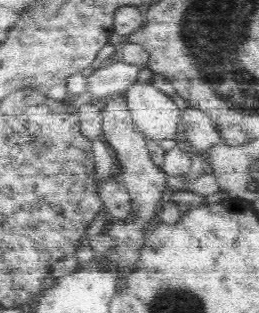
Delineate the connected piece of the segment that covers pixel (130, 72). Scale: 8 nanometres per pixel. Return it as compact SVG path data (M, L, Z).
M109 62L104 63L100 69L95 70L86 78L87 90L92 95L92 102L102 103L114 95L125 93L133 86L134 82L137 81L138 72L140 72L140 70L143 69L124 62L116 62L116 64Z

